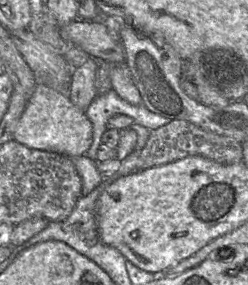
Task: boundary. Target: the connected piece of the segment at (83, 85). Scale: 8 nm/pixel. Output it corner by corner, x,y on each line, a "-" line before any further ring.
89,57
82,66
72,71
69,98
82,111
85,111
97,96
95,79
99,63
93,57

